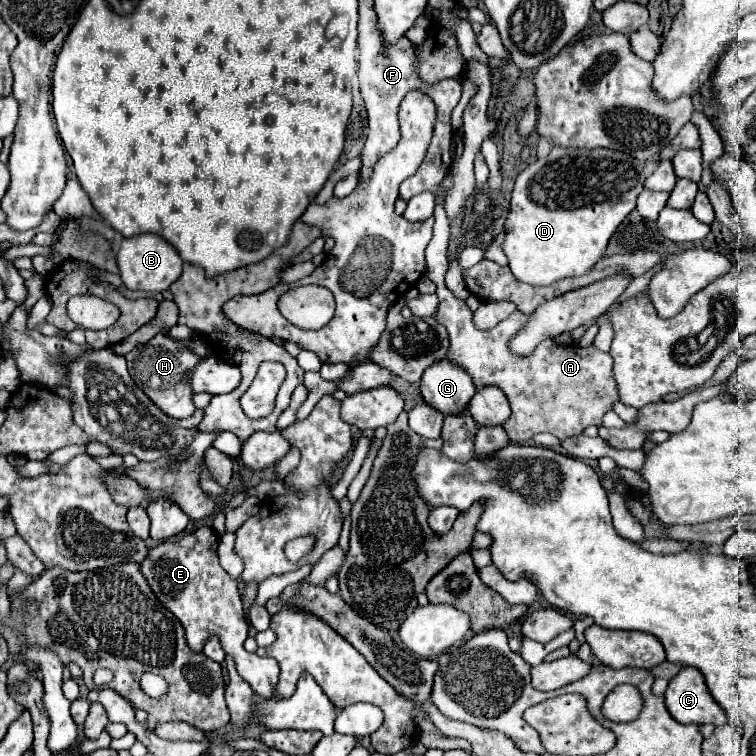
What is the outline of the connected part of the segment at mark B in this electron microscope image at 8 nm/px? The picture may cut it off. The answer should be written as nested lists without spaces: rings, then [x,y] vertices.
[[[140,234],[134,238],[124,238],[116,254],[116,264],[120,268],[120,278],[128,290],[144,292],[164,292],[168,290],[182,274],[182,260],[172,246],[156,234]]]

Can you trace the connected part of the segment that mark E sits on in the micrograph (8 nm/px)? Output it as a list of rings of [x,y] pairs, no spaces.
[[[200,526],[198,530],[184,534],[176,542],[162,542],[152,548],[148,558],[140,564],[142,574],[152,586],[156,598],[182,622],[186,628],[186,638],[190,640],[190,648],[200,652],[210,634],[218,634],[222,648],[226,654],[234,656],[238,674],[252,686],[252,690],[266,698],[276,700],[276,682],[278,682],[278,662],[270,658],[260,658],[258,654],[250,654],[244,650],[244,640],[248,638],[248,624],[242,612],[242,598],[238,592],[236,580],[220,566],[218,562],[218,534]]]

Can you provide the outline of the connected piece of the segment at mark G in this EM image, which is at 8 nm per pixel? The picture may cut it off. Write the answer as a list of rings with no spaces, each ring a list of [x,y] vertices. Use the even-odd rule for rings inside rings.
[[[450,360],[432,364],[422,376],[420,390],[424,402],[444,416],[462,414],[476,392],[472,378]]]

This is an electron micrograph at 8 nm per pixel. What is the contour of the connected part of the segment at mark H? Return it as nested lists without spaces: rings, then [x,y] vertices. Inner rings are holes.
[[[156,334],[150,342],[136,346],[130,354],[126,354],[128,372],[138,388],[142,388],[150,400],[170,418],[188,418],[196,410],[192,404],[192,388],[188,384],[188,372],[200,362],[186,346],[172,340],[170,336]]]

